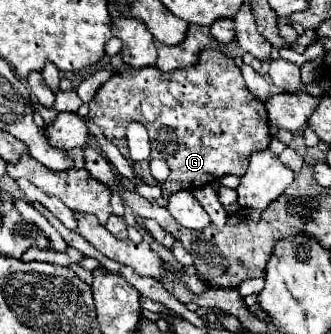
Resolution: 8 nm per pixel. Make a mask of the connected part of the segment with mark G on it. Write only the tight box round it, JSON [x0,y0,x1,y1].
[89,50,271,200]

